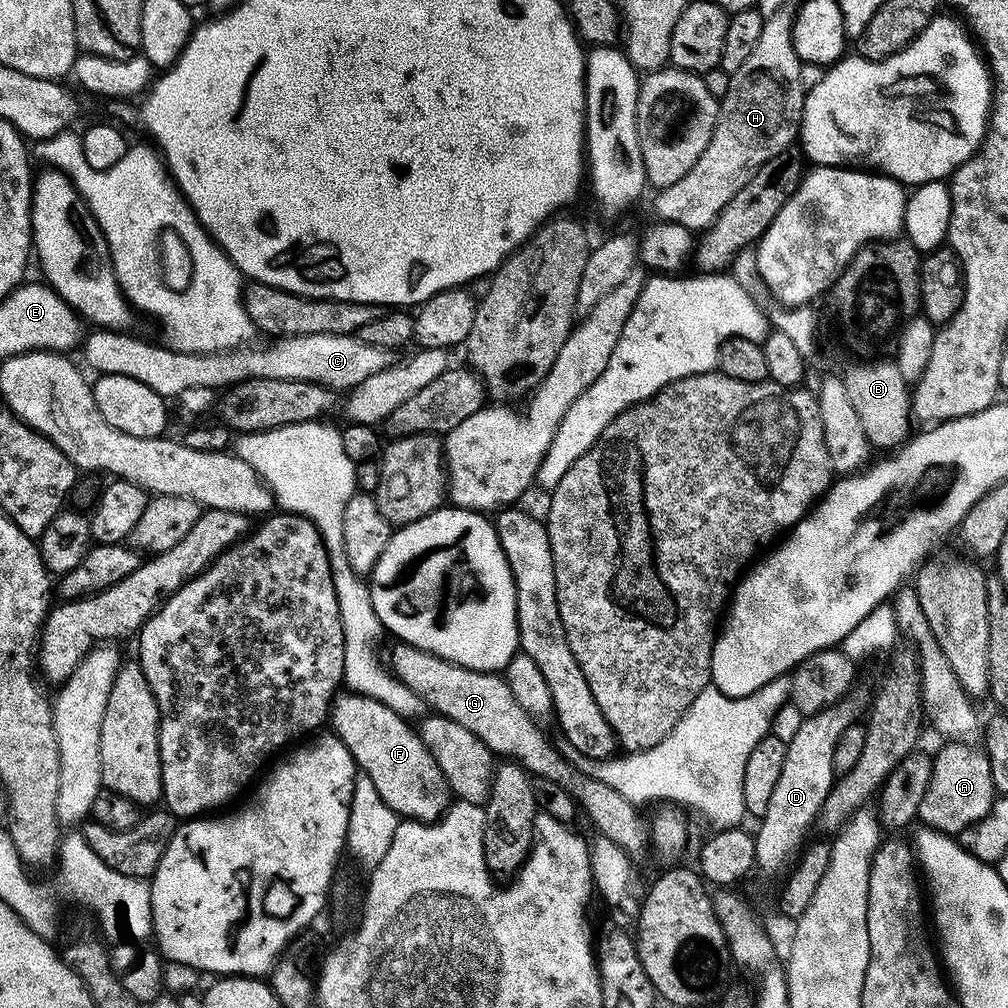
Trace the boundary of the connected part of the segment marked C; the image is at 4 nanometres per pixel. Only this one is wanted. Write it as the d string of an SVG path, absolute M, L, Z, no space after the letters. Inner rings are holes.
M107 330L89 331L82 341L85 362L93 368L93 373L106 376L122 374L126 378L134 378L134 382L142 382L142 386L165 398L178 398L184 390L195 388L224 390L237 385L245 378L305 380L333 390L351 390L366 378L386 370L394 363L393 353L389 349L366 346L366 342L362 342L354 334L285 336L273 339L268 342L272 344L266 345L265 348L245 347L215 354L182 352L163 343L150 344L132 335Z

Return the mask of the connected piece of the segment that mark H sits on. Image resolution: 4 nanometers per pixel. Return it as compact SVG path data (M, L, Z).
M785 6L765 19L762 34L746 62L730 75L730 90L719 100L720 117L714 126L710 146L702 158L690 166L690 174L674 186L659 189L656 212L661 221L703 230L716 223L718 214L763 164L781 156L797 143L800 119L804 109L806 87L799 80L802 61L794 50L792 18L794 12Z

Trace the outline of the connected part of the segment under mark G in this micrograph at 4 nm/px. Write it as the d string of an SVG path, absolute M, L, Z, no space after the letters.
M407 642L393 643L392 664L390 671L433 713L466 726L470 734L478 734L490 751L500 758L507 758L511 763L521 764L533 777L558 782L571 792L579 809L588 814L596 826L595 831L601 836L610 838L619 848L629 854L637 854L650 844L650 828L640 817L641 811L635 804L606 786L603 782L586 777L567 763L557 747L544 737L536 726L537 721L529 715L514 698L503 675L495 672L479 672L452 664L436 656L435 651L423 652L420 648L410 646Z

